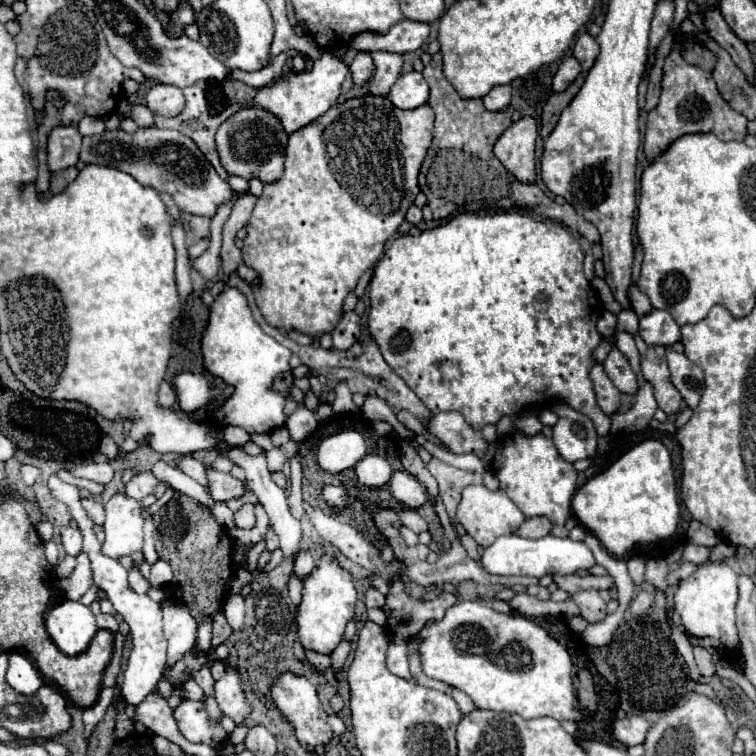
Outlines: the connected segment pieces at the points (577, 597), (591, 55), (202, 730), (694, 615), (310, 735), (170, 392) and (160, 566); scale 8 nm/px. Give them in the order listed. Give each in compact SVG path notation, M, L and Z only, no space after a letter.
M598 590L576 592L572 596L572 600L578 604L580 616L586 618L588 622L598 622L598 620L602 620L606 616L606 602L600 598Z
M582 32L574 44L574 58L582 64L582 70L588 72L592 66L594 66L594 60L598 56L598 42L588 34L588 32Z
M184 700L176 710L173 711L176 718L176 724L180 729L188 730L188 738L197 738L204 744L210 744L212 748L218 748L222 744L222 740L226 740L226 732L222 728L222 724L218 722L210 722L204 704L202 702L192 702L192 700Z
M710 562L698 568L690 578L680 582L674 594L674 610L680 614L684 626L694 636L712 636L728 650L736 650L740 640L736 632L734 606L738 600L738 574L724 562Z
M282 674L276 678L276 682L272 684L272 700L278 706L278 710L282 712L282 716L296 728L296 738L302 744L304 750L314 750L316 746L324 746L330 742L332 738L332 730L326 722L326 712L318 700L316 688L304 678L304 676L296 676L296 674Z
M162 382L160 390L158 390L158 406L162 408L170 408L176 404L176 392L170 386L170 382Z
M156 560L150 568L150 584L152 586L164 586L172 580L172 570L170 570L170 564L166 560Z

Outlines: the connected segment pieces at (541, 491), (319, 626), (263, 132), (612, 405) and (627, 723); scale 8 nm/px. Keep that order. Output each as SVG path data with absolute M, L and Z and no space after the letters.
M516 432L508 438L494 460L494 472L500 480L500 488L528 518L548 516L554 524L566 524L570 518L570 502L576 490L578 472L558 454L554 442L544 434L526 436L524 432Z
M324 554L316 570L304 580L302 602L298 606L298 638L304 650L314 650L318 654L332 654L334 648L344 638L346 622L354 618L354 604L356 604L356 588L352 584L350 572L342 570L338 562Z
M248 106L238 110L216 132L218 154L228 174L242 176L246 180L258 178L264 184L276 182L282 176L286 144L288 144L288 134L284 132L280 118L272 116L272 112L258 106Z
M594 364L594 368L590 370L590 380L594 384L594 392L596 392L596 402L602 408L604 414L612 416L618 406L620 406L620 392L618 388L608 380L608 376L604 374L602 364Z
M626 716L615 719L611 724L613 736L624 746L636 746L642 744L646 738L646 732L650 728L650 722L642 716Z

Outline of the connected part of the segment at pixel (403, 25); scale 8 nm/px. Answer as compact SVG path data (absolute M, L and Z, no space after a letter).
M402 20L396 26L392 26L386 34L372 34L362 32L352 38L350 48L360 52L374 52L374 50L386 50L386 52L414 52L426 44L430 36L430 26L424 22L414 20Z

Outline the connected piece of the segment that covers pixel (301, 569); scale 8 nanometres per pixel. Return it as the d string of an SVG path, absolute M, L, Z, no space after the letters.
M300 550L296 556L296 564L294 564L294 574L298 574L300 578L306 578L312 570L314 570L314 558L308 550Z

